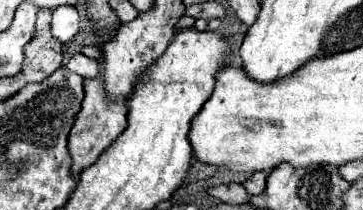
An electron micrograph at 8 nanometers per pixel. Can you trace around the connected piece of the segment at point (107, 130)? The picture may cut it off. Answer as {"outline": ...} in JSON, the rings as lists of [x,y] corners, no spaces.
{"outline":[[[103,77],[84,80],[85,96],[81,104],[81,111],[75,119],[75,125],[69,133],[69,151],[73,159],[73,173],[75,179],[87,167],[91,167],[99,155],[121,135],[127,123],[127,105],[125,103],[109,103],[103,97]]]}

